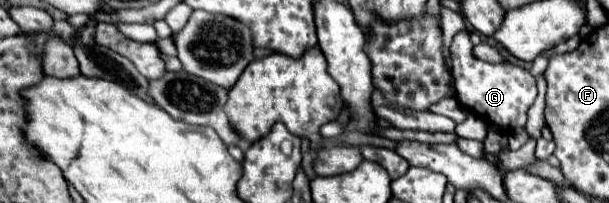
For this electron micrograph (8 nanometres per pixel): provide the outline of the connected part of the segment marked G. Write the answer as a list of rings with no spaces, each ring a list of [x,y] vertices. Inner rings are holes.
[[[459,32],[453,36],[451,44],[451,58],[453,58],[453,76],[455,76],[455,98],[475,112],[477,116],[489,118],[493,126],[499,126],[503,130],[521,128],[527,122],[527,110],[531,108],[537,86],[535,78],[529,70],[513,64],[489,64],[483,60],[477,60],[473,56],[473,44],[469,40],[469,32]]]

